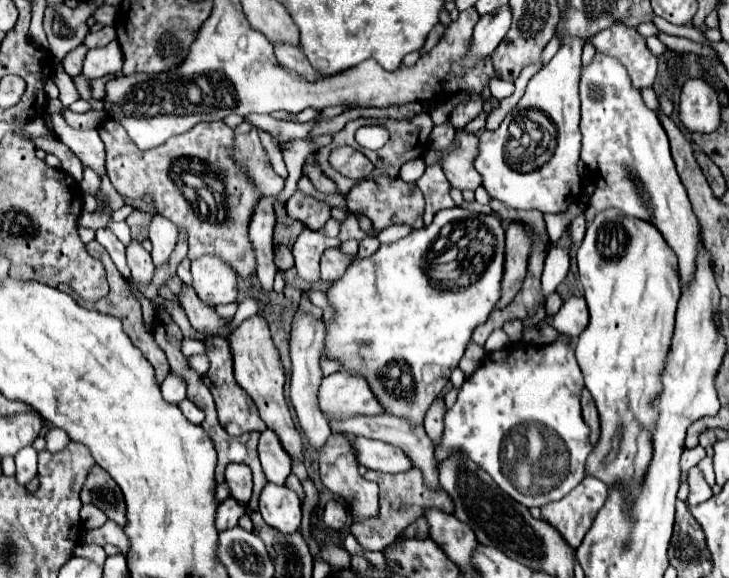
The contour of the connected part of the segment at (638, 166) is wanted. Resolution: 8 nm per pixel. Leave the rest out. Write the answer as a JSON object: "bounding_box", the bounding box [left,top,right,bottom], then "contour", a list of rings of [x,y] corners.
{"bounding_box":[580,53,702,283],"contour":[[[598,53],[588,65],[582,65],[580,105],[582,161],[588,165],[592,177],[596,177],[596,191],[584,213],[586,221],[594,219],[598,211],[614,207],[624,215],[652,223],[678,257],[680,281],[688,283],[694,275],[698,243],[702,241],[700,223],[676,173],[668,135],[656,111],[646,107],[640,91],[630,83],[628,71],[622,69],[622,63]]]}

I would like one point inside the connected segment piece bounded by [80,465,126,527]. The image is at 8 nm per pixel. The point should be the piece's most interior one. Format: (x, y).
(100, 489)

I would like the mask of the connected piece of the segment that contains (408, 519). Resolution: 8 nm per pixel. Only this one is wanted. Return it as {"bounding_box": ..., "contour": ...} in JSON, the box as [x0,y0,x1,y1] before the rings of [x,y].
{"bounding_box":[350,467,454,551],"contour":[[[412,467],[406,473],[376,473],[376,471],[366,471],[364,475],[368,481],[376,481],[380,487],[380,513],[374,519],[362,519],[362,521],[354,521],[350,531],[356,537],[356,541],[370,551],[382,551],[382,547],[388,547],[390,543],[394,543],[402,531],[414,523],[414,519],[418,519],[422,515],[424,509],[428,507],[436,507],[444,513],[454,513],[454,501],[450,499],[450,495],[446,495],[442,489],[434,491],[430,487],[426,487],[424,479],[422,479],[422,471],[418,471],[416,467]]]}

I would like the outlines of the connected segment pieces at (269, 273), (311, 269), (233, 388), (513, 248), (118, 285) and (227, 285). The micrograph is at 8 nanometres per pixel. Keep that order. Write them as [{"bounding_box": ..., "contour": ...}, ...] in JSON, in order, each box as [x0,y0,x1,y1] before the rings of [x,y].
[{"bounding_box":[250,197,276,291],"contour":[[[262,197],[256,205],[256,211],[250,221],[250,241],[256,251],[258,261],[258,281],[264,291],[272,291],[276,265],[274,265],[274,245],[272,245],[272,233],[274,233],[274,201],[270,197]]]},{"bounding_box":[294,229,338,281],"contour":[[[304,229],[298,237],[298,241],[294,243],[294,259],[296,259],[296,271],[298,275],[308,281],[320,281],[320,257],[324,253],[324,249],[328,247],[338,247],[338,239],[328,239],[322,237],[318,231],[312,229]]]},{"bounding_box":[202,337,266,435],"contour":[[[212,337],[206,341],[206,355],[210,359],[210,369],[206,375],[202,375],[202,381],[210,389],[216,409],[218,409],[218,419],[220,425],[228,431],[228,435],[242,435],[250,431],[264,431],[266,423],[260,419],[258,409],[254,407],[254,401],[250,395],[236,383],[234,379],[234,369],[232,369],[232,355],[230,355],[230,345],[222,337]]]},{"bounding_box":[496,223,530,309],"contour":[[[508,223],[506,229],[506,269],[504,269],[504,281],[502,281],[502,297],[496,305],[496,309],[504,309],[514,295],[520,291],[522,287],[522,279],[526,277],[526,259],[530,257],[530,231],[526,231],[526,227],[522,227],[520,223]]]},{"bounding_box":[86,241,170,383],"contour":[[[90,241],[90,243],[86,245],[86,249],[88,249],[88,253],[90,253],[92,257],[96,257],[96,259],[104,265],[106,275],[108,275],[108,285],[110,285],[110,293],[108,293],[104,299],[96,301],[92,307],[94,307],[96,311],[100,311],[100,313],[108,313],[108,315],[120,317],[120,321],[122,321],[122,325],[124,325],[124,333],[130,337],[130,341],[134,343],[134,347],[138,347],[138,349],[142,351],[142,355],[150,361],[150,365],[156,369],[156,379],[158,379],[158,383],[162,383],[162,379],[164,379],[166,373],[170,371],[170,365],[166,363],[166,355],[158,349],[154,337],[142,327],[142,311],[140,311],[140,303],[138,303],[138,301],[132,297],[132,293],[128,291],[128,283],[126,283],[126,279],[118,273],[118,269],[116,269],[116,265],[112,263],[108,251],[106,251],[100,243],[96,243],[96,241]]]},{"bounding_box":[192,255,238,307],"contour":[[[202,255],[192,261],[194,291],[198,297],[216,307],[220,303],[232,303],[238,295],[238,273],[230,263],[218,259],[216,255]]]}]

